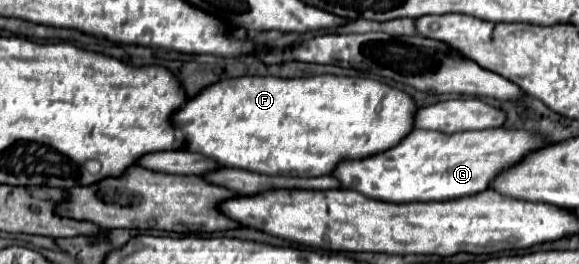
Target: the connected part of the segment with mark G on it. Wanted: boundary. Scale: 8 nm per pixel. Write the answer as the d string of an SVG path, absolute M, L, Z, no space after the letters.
M413 129L395 147L383 153L365 159L339 161L331 177L341 183L341 189L355 189L365 197L379 201L449 201L485 191L499 171L511 167L523 157L523 153L539 149L541 145L547 145L547 141L533 133L515 129L485 129L453 135Z

